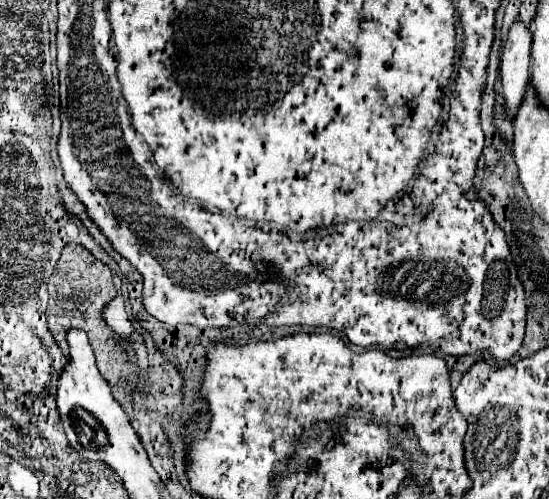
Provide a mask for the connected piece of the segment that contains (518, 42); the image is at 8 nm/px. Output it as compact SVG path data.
M522 21L512 23L508 31L508 41L504 45L502 53L502 65L500 65L500 81L502 81L502 93L504 93L504 109L514 115L522 103L522 97L526 93L526 85L530 79L530 45L532 45L532 33L530 27Z

